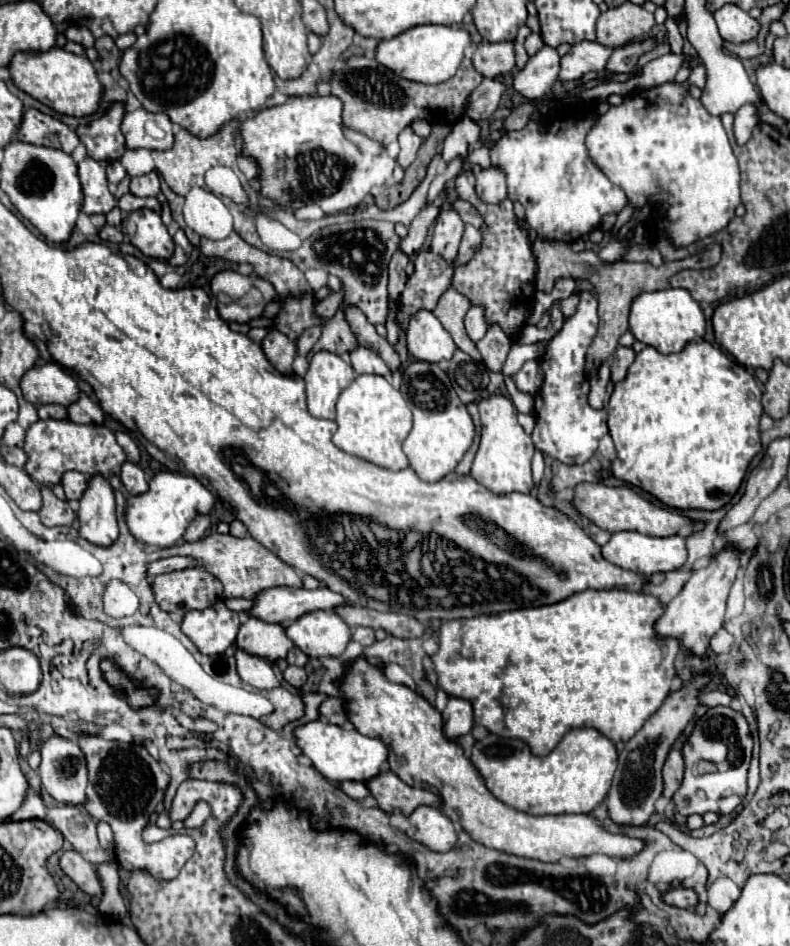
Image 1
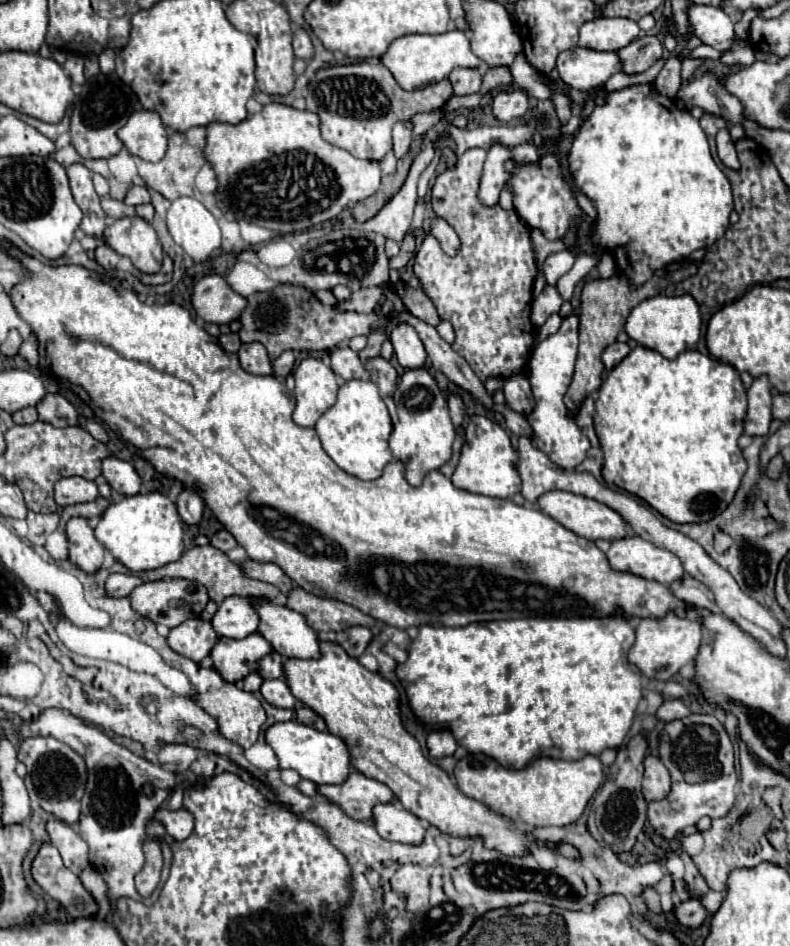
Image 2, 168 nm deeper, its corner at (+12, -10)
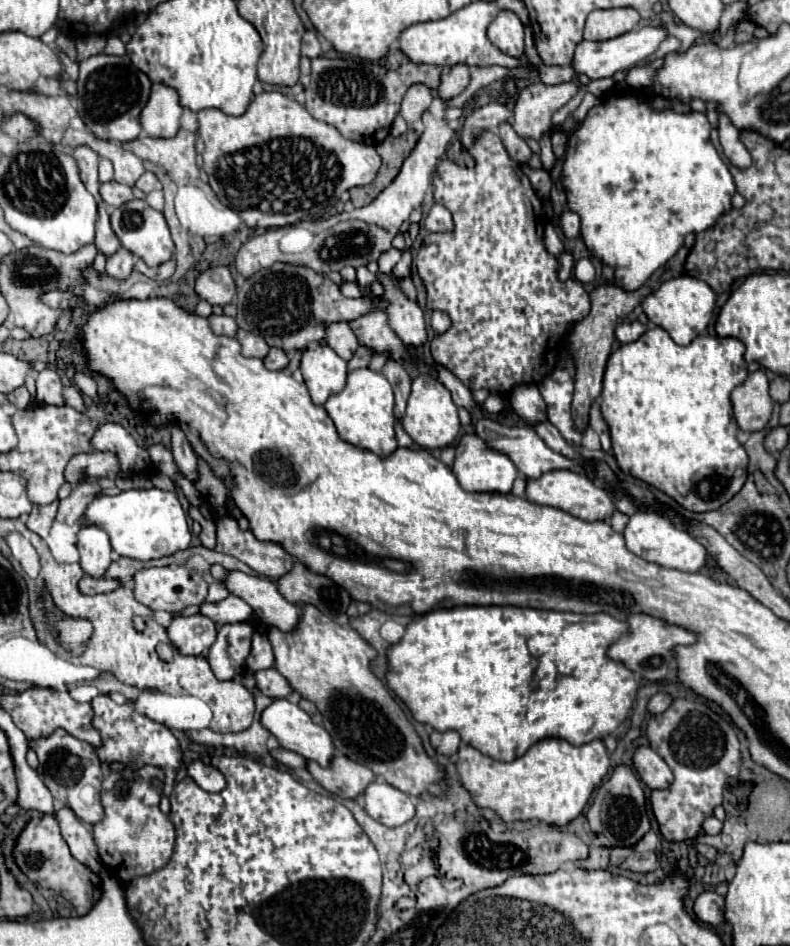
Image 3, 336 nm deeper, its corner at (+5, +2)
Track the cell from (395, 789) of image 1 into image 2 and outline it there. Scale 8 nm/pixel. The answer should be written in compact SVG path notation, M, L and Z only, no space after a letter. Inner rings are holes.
M352 771L348 777L346 777L346 781L344 783L340 783L340 785L320 785L318 787L318 793L320 795L324 795L326 799L330 799L334 805L338 805L348 817L352 817L352 819L356 819L356 821L372 821L372 807L376 805L376 803L392 803L396 797L392 795L392 791L384 785L384 783L380 783L380 781L376 781L376 779L370 779L370 777L364 777L362 773L358 773L358 771Z

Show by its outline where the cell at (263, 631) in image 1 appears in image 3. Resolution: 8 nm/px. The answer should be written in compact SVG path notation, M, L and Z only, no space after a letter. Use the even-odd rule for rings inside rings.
M235 623L235 625L221 625L217 631L217 641L211 645L207 661L217 675L217 679L233 679L237 673L245 669L245 659L251 651L253 639L253 625L251 623Z

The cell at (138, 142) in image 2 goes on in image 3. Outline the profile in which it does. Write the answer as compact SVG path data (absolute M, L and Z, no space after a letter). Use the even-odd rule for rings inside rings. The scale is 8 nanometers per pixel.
M155 83L149 95L149 101L139 115L143 133L153 139L173 137L179 129L181 113L183 113L183 107L179 105L177 91L161 83Z

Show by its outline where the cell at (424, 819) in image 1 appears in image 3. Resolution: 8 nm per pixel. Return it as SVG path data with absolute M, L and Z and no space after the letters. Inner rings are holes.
M385 781L371 783L363 799L365 811L385 827L399 827L415 817L415 801Z

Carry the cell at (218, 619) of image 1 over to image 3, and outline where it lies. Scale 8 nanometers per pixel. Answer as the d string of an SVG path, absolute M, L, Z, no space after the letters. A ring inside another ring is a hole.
M195 613L189 617L175 617L167 629L167 635L181 653L201 655L213 645L217 637L217 627L209 617Z

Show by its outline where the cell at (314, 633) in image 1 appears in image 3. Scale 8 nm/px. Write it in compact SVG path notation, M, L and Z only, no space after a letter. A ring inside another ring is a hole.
M231 571L227 575L225 587L243 601L247 601L267 627L277 627L285 633L291 633L297 627L301 609L281 595L277 583L265 577Z

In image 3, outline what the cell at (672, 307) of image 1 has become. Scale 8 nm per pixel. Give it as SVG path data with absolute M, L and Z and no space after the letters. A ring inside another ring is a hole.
M677 277L677 279L665 281L657 291L647 295L643 299L641 307L647 315L647 319L653 325L665 329L677 345L689 345L709 325L709 321L713 317L713 307L715 307L715 293L701 279Z

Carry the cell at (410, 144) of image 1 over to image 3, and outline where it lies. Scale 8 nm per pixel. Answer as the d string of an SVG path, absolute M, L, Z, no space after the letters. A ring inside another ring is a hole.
M425 85L409 87L409 91L405 93L405 99L401 103L401 117L407 121L407 125L419 121L423 111L429 109L431 101L433 101L433 93L429 87L425 87Z

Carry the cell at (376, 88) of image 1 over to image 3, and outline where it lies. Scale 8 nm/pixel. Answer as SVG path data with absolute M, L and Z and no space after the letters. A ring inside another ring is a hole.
M317 57L313 59L311 83L305 89L305 107L315 119L333 125L347 139L375 147L389 135L391 123L399 113L405 91L415 83L423 83L435 91L439 87L439 77L441 67L415 65L411 61L405 61L399 69L391 71L373 61Z

